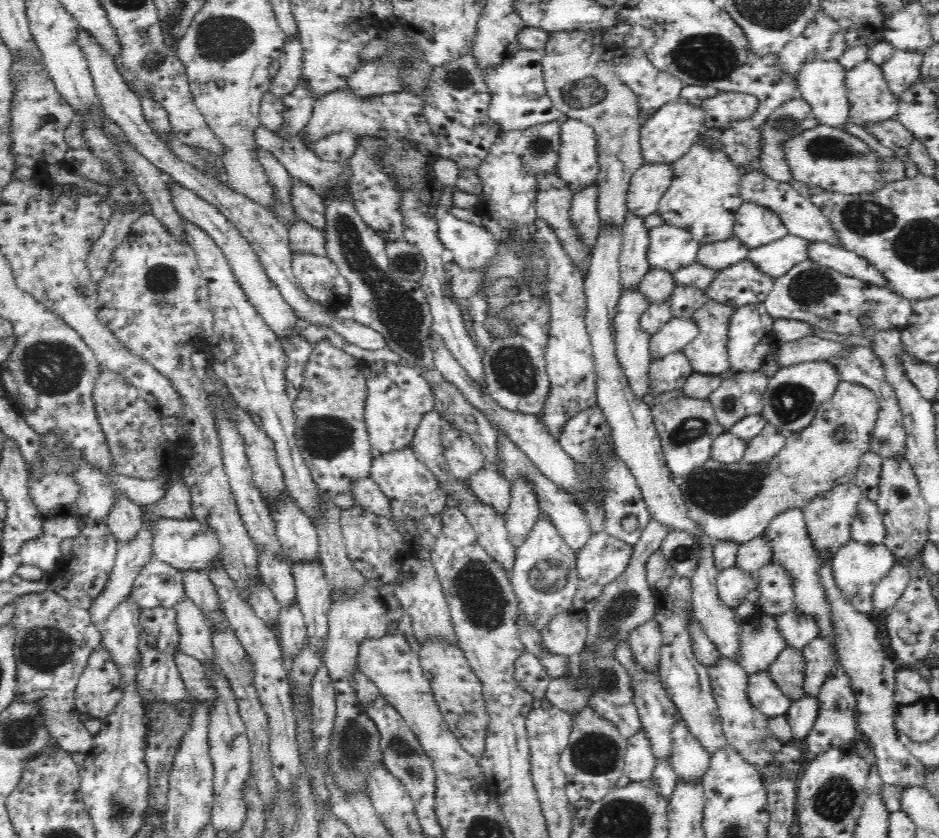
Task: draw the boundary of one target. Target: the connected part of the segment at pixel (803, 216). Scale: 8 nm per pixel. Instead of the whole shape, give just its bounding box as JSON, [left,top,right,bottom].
[740,171,841,246]

